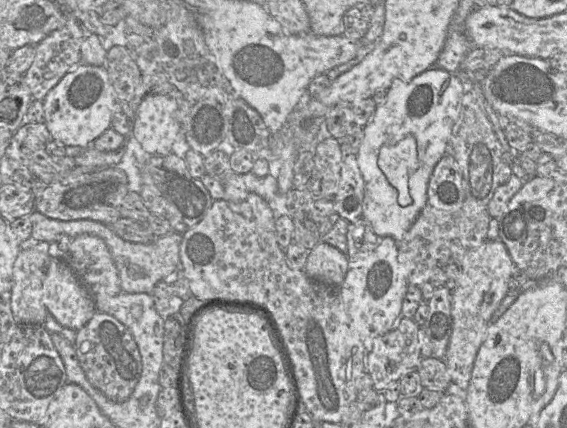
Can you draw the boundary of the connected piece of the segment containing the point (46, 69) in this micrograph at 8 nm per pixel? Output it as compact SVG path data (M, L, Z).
M68 16L64 27L51 32L35 48L35 58L30 68L24 73L26 84L33 99L41 100L60 81L60 79L74 66L81 63L80 49L86 37L86 31L80 23Z

